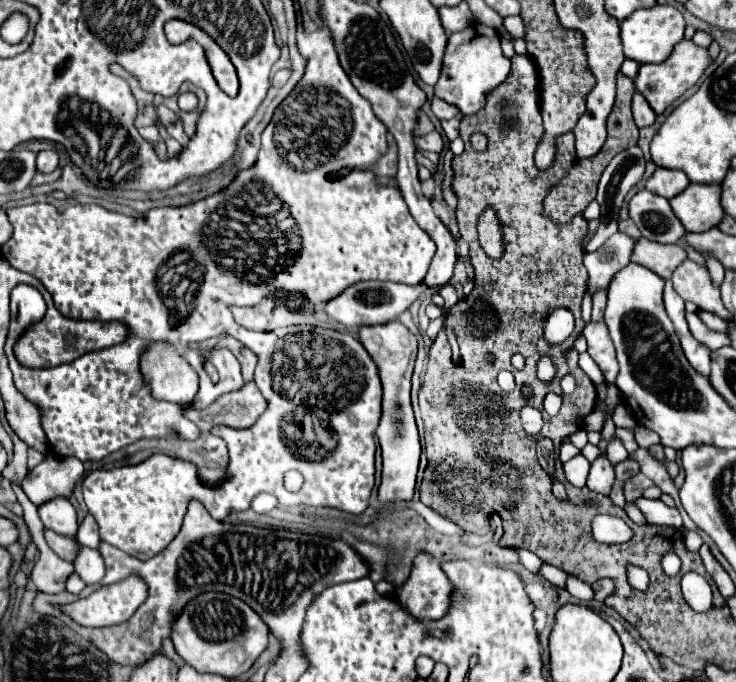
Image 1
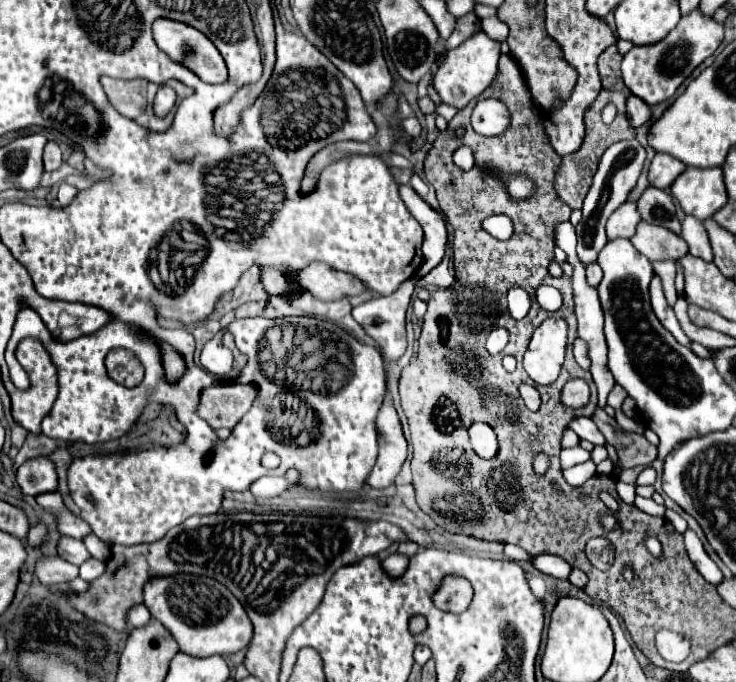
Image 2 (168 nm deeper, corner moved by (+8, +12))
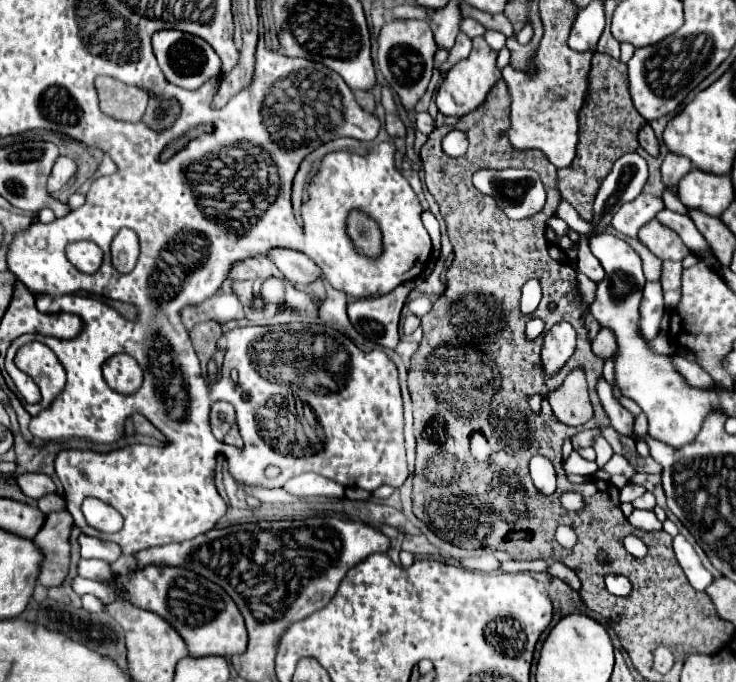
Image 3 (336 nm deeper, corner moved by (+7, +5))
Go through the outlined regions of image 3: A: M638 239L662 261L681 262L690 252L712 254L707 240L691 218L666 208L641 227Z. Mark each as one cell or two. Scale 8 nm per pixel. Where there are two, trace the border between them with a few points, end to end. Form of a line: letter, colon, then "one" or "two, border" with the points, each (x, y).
A: two, border (656, 219), (673, 230), (690, 251)

